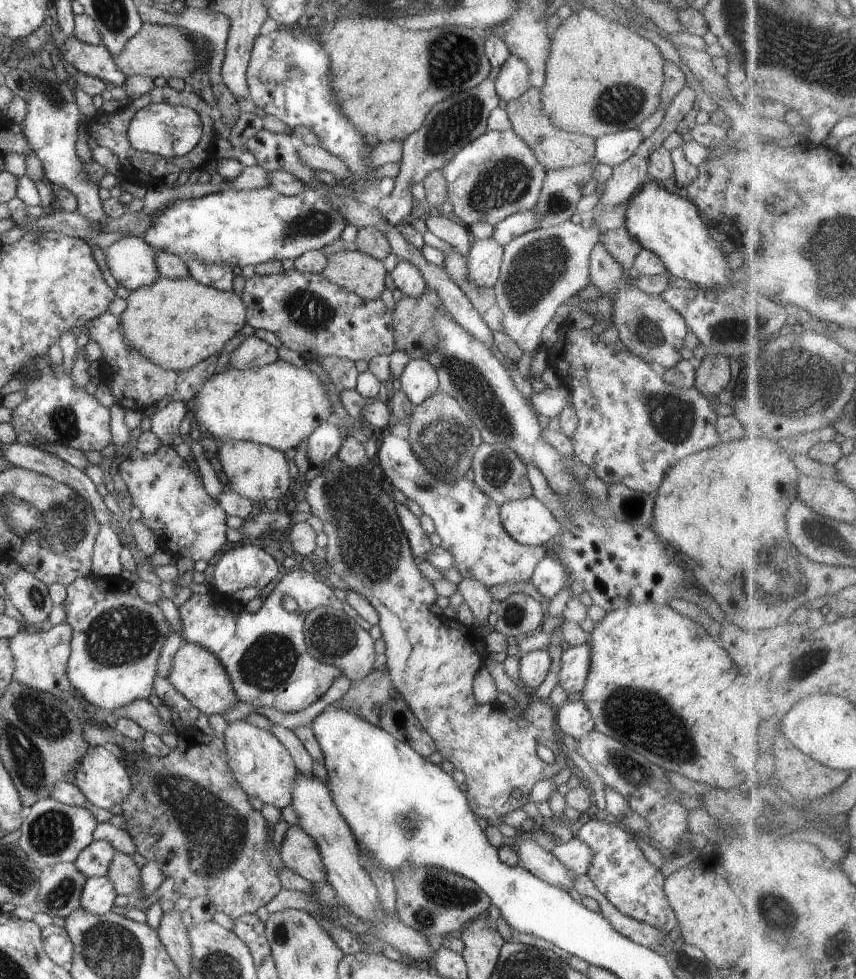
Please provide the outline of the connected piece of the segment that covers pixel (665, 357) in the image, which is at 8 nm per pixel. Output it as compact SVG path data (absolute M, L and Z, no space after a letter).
M602 242L595 244L589 258L589 283L595 286L601 296L611 296L613 304L613 325L619 334L620 344L634 356L647 363L662 364L666 369L680 362L684 338L688 327L684 317L670 306L662 295L649 295L632 284L632 273L628 276L623 266L614 258Z

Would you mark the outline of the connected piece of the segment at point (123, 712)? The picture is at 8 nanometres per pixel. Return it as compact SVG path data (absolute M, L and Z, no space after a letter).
M148 699L132 702L128 706L114 709L110 712L114 718L130 718L134 720L140 728L144 728L146 733L160 735L171 732L177 733L176 726L171 723L164 723L156 707Z

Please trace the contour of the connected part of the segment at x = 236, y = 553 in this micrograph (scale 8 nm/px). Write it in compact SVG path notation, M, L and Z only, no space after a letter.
M237 544L220 556L214 566L212 589L222 595L232 596L247 587L271 588L278 576L276 560L258 546Z

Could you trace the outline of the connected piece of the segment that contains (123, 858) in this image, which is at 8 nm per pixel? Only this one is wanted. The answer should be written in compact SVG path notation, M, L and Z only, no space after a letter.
M118 851L111 862L111 868L108 868L105 876L114 884L117 895L133 899L142 886L142 872L134 862L133 856Z

